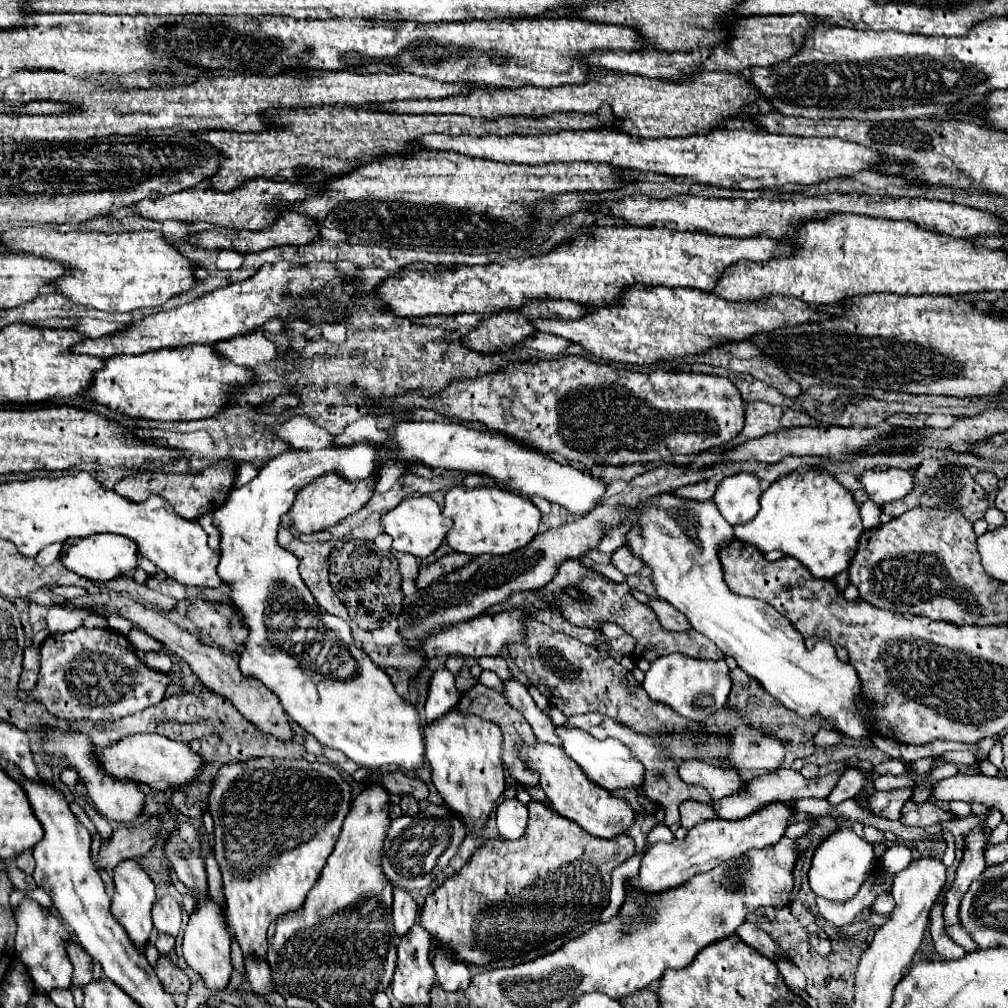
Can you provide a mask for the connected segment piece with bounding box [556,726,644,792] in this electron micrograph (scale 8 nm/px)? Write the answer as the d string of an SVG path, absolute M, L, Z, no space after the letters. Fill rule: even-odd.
M556 726L556 734L562 740L562 750L592 778L596 784L606 788L608 792L620 790L620 788L634 788L642 786L644 778L644 766L630 754L630 750L616 738L606 738L598 740L586 734L586 730L576 730L576 728L566 728L566 726Z

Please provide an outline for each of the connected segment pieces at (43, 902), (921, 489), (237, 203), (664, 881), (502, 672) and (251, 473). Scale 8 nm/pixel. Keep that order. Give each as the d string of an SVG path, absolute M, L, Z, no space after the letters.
M34 888L34 890L26 890L24 892L28 898L32 898L32 900L36 900L40 906L44 906L44 908L52 908L52 900L50 900L50 896L42 890L42 888Z
M930 458L922 466L914 470L914 488L906 498L900 498L892 504L884 504L882 512L896 518L916 506L928 506L928 508L944 508L944 510L960 510L968 522L976 522L984 518L986 510L990 508L988 504L988 494L986 490L976 484L974 476L966 466L954 466L954 464L944 464L942 460Z
M264 178L256 182L244 182L244 186L238 186L230 192L216 192L212 188L188 188L170 196L150 196L144 198L140 204L136 204L136 212L142 218L148 220L180 220L180 222L206 222L212 226L222 228L234 228L234 230L264 230L270 226L282 210L288 206L304 200L308 194L318 190L316 186L306 188L300 184L288 184L288 182L268 182Z
M774 802L764 806L762 810L756 810L756 814L750 814L748 818L742 818L740 822L728 822L722 818L704 820L694 828L690 828L684 840L674 840L670 844L666 842L652 844L650 850L642 856L640 876L630 882L644 892L662 892L672 886L678 886L688 878L692 878L694 874L708 872L718 864L728 862L730 858L738 858L746 854L752 848L774 846L784 836L792 816L794 816L794 806L790 802L788 804Z
M488 656L478 658L478 664L480 664L484 670L492 670L492 672L496 672L502 680L508 680L508 678L512 676L510 670L508 670L508 666L506 666L506 660L500 658L500 656L496 656L496 658L488 658Z
M244 462L242 466L240 466L240 472L238 472L238 478L236 478L236 482L234 482L234 486L244 486L246 482L250 482L256 474L258 474L258 470L260 470L260 466L256 464L256 462Z

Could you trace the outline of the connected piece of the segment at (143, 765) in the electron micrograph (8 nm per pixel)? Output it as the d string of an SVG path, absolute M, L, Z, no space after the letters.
M134 734L108 748L98 750L100 768L112 778L130 778L134 782L146 782L152 788L168 788L186 784L198 778L198 770L202 766L202 758L190 750L188 744L168 740L160 734Z

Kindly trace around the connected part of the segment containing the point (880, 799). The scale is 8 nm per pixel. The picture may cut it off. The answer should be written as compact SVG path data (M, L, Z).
M902 788L902 790L888 790L888 792L874 792L868 796L866 808L874 812L876 816L898 820L902 806L912 798L914 788Z

